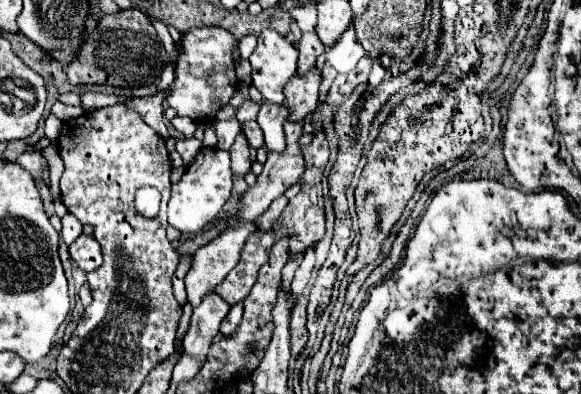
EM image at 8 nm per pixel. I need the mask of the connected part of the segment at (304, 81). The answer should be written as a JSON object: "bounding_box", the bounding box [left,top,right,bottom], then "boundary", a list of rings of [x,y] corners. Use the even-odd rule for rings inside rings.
{"bounding_box":[285,69,321,121],"boundary":[[[311,69],[307,75],[295,75],[285,85],[285,105],[289,109],[289,121],[303,121],[319,105],[321,73]]]}

